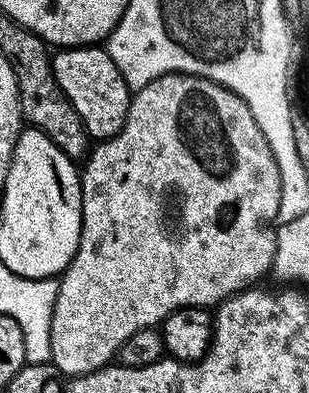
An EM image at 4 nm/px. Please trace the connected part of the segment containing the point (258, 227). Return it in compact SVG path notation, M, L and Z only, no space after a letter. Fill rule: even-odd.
M167 73L156 77L148 85L137 88L133 92L130 108L126 114L124 125L120 129L120 133L116 133L112 138L99 142L94 152L91 150L85 156L86 168L83 166L80 171L81 181L81 227L80 241L76 253L72 257L72 261L66 266L66 270L62 272L58 279L59 291L56 293L55 307L52 309L51 315L51 353L50 359L58 366L59 372L63 376L73 377L76 375L87 375L93 371L98 371L102 367L111 366L112 360L117 356L120 345L124 345L124 341L128 341L128 337L132 337L132 333L140 333L140 329L145 327L158 327L163 319L168 318L176 309L181 307L205 307L213 308L215 305L222 303L225 299L232 295L238 294L255 286L254 283L262 274L269 272L273 265L273 255L276 253L277 247L277 231L278 210L280 209L280 169L278 162L274 159L272 149L268 145L268 141L264 137L262 130L256 125L256 121L252 117L252 113L248 109L248 105L236 93L232 93L226 87L221 87L219 83L213 83L211 79L201 79L195 75L175 75Z

